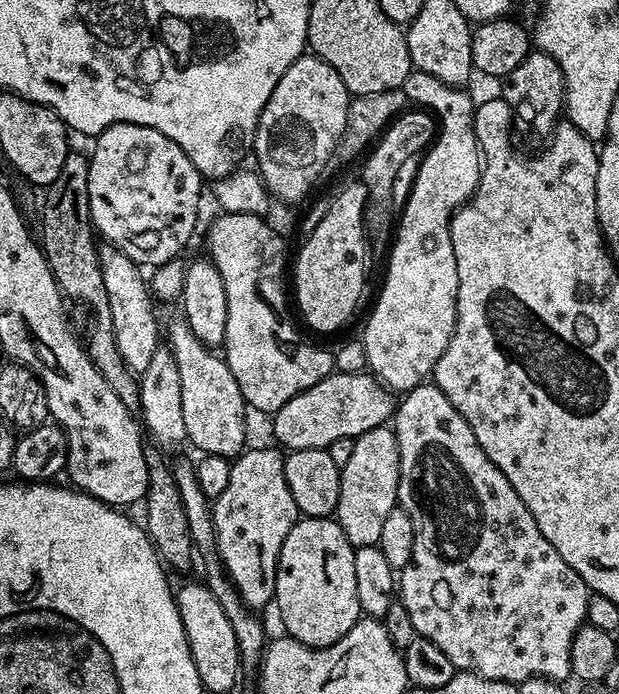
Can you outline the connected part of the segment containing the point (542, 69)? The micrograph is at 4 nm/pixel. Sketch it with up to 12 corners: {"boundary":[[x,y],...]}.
{"boundary":[[529,51],[503,84],[515,131],[543,141],[564,106],[558,62]]}

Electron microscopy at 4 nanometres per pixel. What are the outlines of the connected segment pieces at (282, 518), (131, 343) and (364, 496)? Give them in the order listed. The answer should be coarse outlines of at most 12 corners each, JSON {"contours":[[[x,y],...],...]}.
{"contours":[[[285,453],[231,461],[216,552],[247,608],[273,603],[297,522]],[[99,245],[122,362],[146,370],[162,324],[141,265]],[[388,426],[353,439],[334,519],[353,548],[379,545],[398,507]]]}

